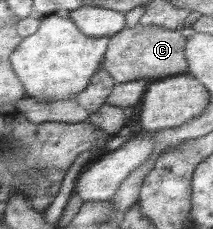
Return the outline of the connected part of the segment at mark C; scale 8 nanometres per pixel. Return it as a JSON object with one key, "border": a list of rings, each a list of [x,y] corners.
{"border":[[[139,23],[135,27],[126,27],[117,35],[110,37],[110,48],[103,59],[102,68],[110,73],[116,84],[143,79],[143,77],[165,78],[167,75],[183,74],[187,70],[185,45],[186,38],[180,30]]]}

